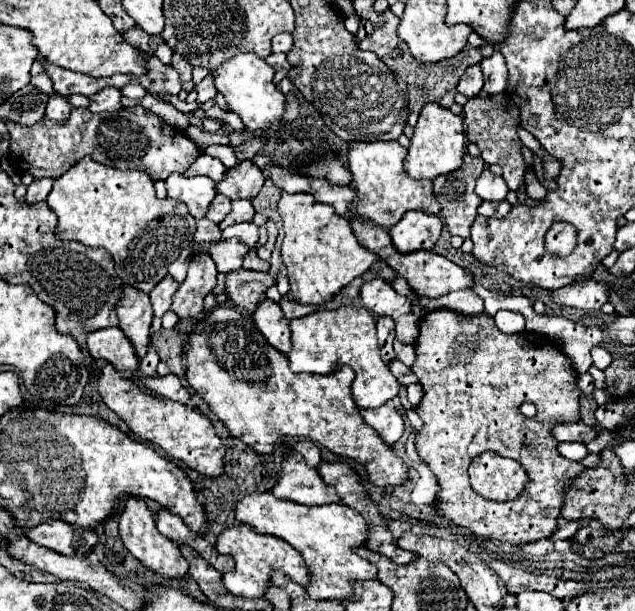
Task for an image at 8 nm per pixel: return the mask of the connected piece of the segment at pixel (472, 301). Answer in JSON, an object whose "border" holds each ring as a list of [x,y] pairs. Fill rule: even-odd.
{"border":[[[460,290],[460,312],[470,314],[470,316],[480,314],[480,312],[484,312],[484,302],[476,294]]]}

